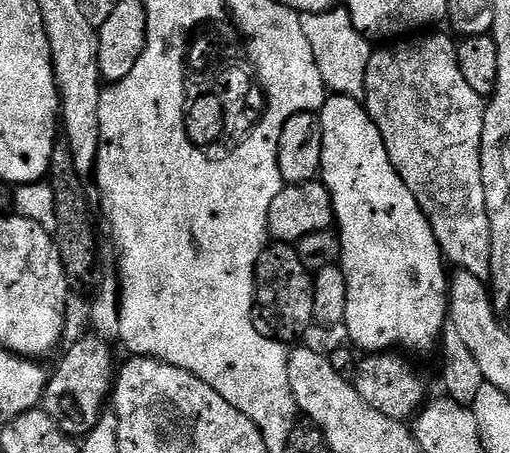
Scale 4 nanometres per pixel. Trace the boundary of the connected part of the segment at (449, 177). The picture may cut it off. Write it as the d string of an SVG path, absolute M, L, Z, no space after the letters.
M420 33L415 37L393 42L391 45L381 46L384 47L381 51L380 48L373 50L370 61L366 65L366 89L362 102L368 108L368 115L374 121L374 125L378 125L378 133L382 133L382 141L386 145L386 153L390 153L390 161L394 165L394 169L402 177L406 189L410 189L410 193L414 193L422 213L430 221L430 229L438 241L445 260L453 268L474 273L474 277L487 281L490 277L490 217L486 217L486 189L482 189L482 161L480 160L486 99L481 92L470 89L466 77L462 77L462 69L458 65L456 56L457 44L452 43L453 36L451 34L448 34L449 36L428 34L432 33Z

